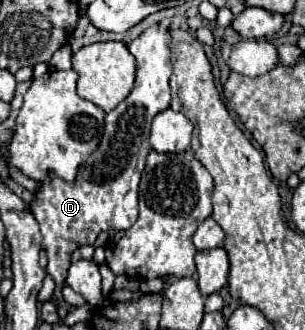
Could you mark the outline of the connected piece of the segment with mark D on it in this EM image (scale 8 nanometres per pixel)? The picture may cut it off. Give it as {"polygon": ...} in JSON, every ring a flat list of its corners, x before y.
{"polygon":[[159,25,149,27,133,43,129,43,129,51,137,59,135,87,123,103,105,115,105,131,99,149,91,161,79,167,77,179,73,183,67,183,61,177,49,173,49,181,39,183,35,199,29,203,29,209,41,227,43,249,49,257,47,273,55,279,57,285,65,283,71,253,77,247,95,245,95,239,101,231,129,229,139,215,139,179,151,149,147,143,147,131,155,115,169,109,171,105,169,31,161,31]]}

